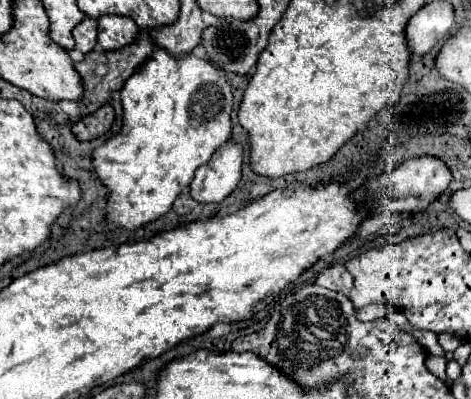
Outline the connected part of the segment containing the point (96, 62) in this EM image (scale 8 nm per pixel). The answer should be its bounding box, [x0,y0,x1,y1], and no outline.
[76,31,154,115]

